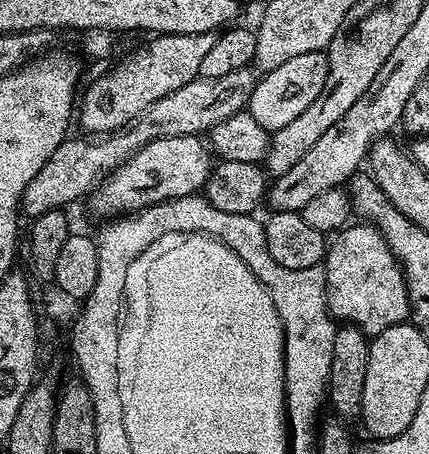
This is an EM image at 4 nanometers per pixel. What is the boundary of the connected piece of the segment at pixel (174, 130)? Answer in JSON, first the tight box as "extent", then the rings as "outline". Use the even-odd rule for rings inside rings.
{"extent":[21,66,256,220],"outline":[[[250,66],[228,72],[228,76],[197,78],[148,107],[124,130],[101,136],[67,136],[56,148],[56,152],[48,156],[48,164],[44,164],[40,172],[36,172],[32,184],[28,184],[28,188],[22,193],[21,213],[33,220],[44,216],[44,212],[69,207],[69,202],[74,202],[85,194],[86,197],[93,195],[103,178],[109,177],[120,164],[124,164],[124,160],[130,159],[140,147],[155,139],[209,132],[249,105],[256,82],[255,71]]]}

